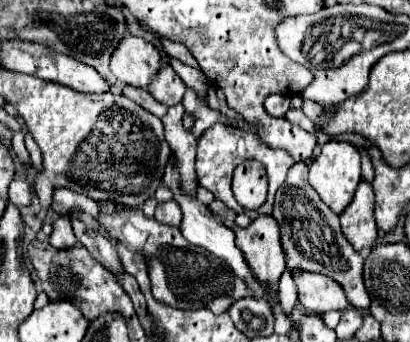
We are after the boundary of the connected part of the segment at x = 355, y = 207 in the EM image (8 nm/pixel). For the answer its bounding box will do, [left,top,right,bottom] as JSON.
[340,184,378,252]

